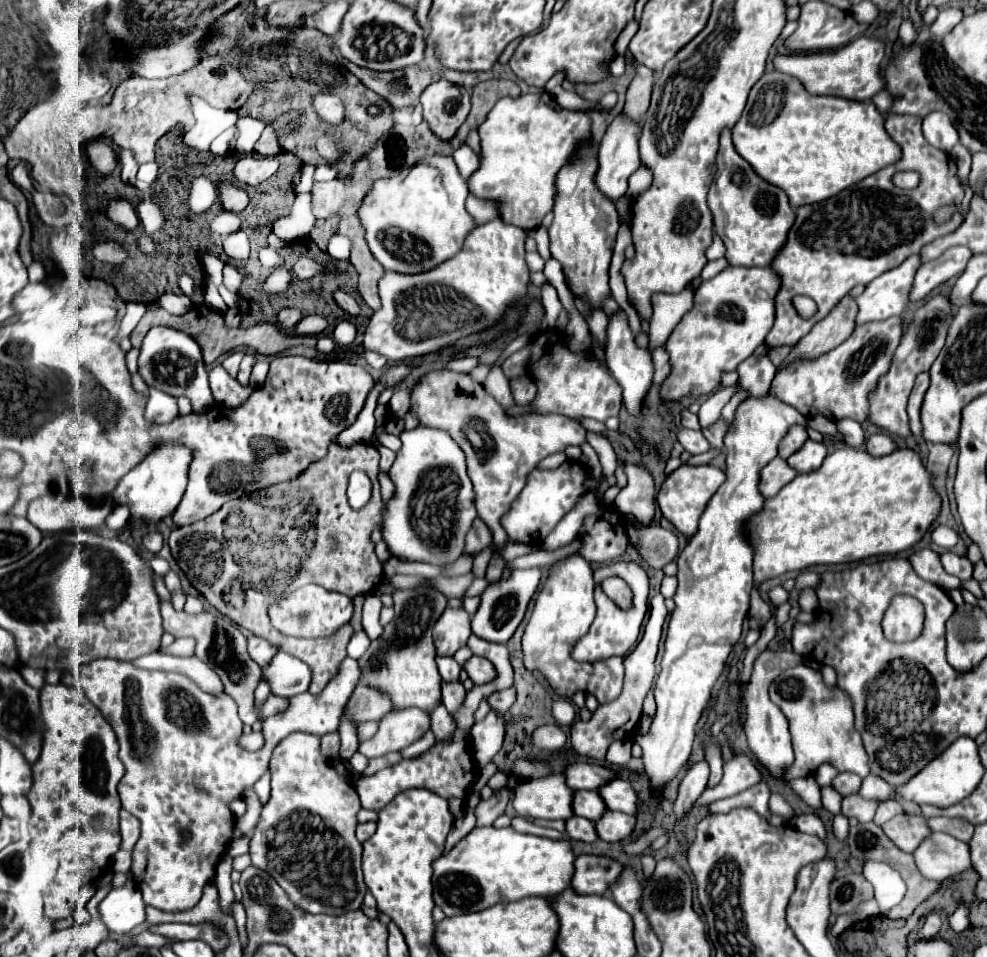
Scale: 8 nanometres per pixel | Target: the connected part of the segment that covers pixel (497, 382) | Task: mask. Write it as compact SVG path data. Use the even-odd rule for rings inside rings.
M492 365L490 375L488 375L486 381L484 381L484 387L486 387L486 391L488 391L490 395L492 395L492 393L496 395L498 403L500 403L504 409L512 409L512 407L514 407L514 397L512 397L512 393L510 393L510 385L508 385L508 381L506 381L500 365Z

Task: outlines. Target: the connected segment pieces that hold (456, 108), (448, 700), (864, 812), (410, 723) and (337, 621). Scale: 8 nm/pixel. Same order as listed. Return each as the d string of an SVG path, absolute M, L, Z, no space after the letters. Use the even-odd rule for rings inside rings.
M440 79L426 87L420 97L424 109L422 115L440 139L448 141L456 135L458 127L470 113L470 97L472 95L464 87L454 85L446 79Z
M442 683L442 701L448 713L458 711L464 699L466 699L466 689L462 687L462 683Z
M848 795L842 801L842 813L846 817L856 817L860 823L872 821L872 817L876 813L876 807L878 807L876 801L868 801L860 795Z
M416 707L390 711L380 719L378 733L370 741L360 743L358 751L364 753L368 759L392 751L402 751L404 747L418 741L426 731L430 731L428 713Z
M304 585L286 599L272 605L272 621L282 635L288 637L328 637L352 619L352 599L346 595L330 595L320 585Z

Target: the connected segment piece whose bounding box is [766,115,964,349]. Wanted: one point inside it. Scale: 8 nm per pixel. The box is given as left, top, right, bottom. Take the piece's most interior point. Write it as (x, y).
(851, 238)

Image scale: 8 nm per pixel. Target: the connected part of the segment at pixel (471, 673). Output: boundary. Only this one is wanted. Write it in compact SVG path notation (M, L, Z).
M470 657L464 665L464 669L468 671L468 677L476 683L476 685L484 685L484 683L490 683L496 679L496 671L494 671L494 665L484 659L484 657Z

